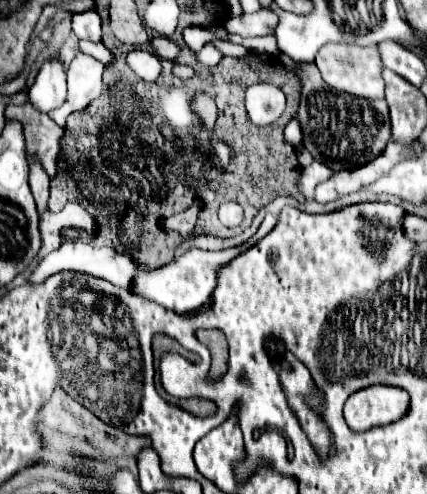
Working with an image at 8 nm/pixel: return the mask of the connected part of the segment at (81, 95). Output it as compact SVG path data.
M78 53L68 67L68 95L66 101L48 113L52 121L60 127L66 125L66 119L74 111L82 111L92 103L102 91L102 71L104 65L84 53Z

